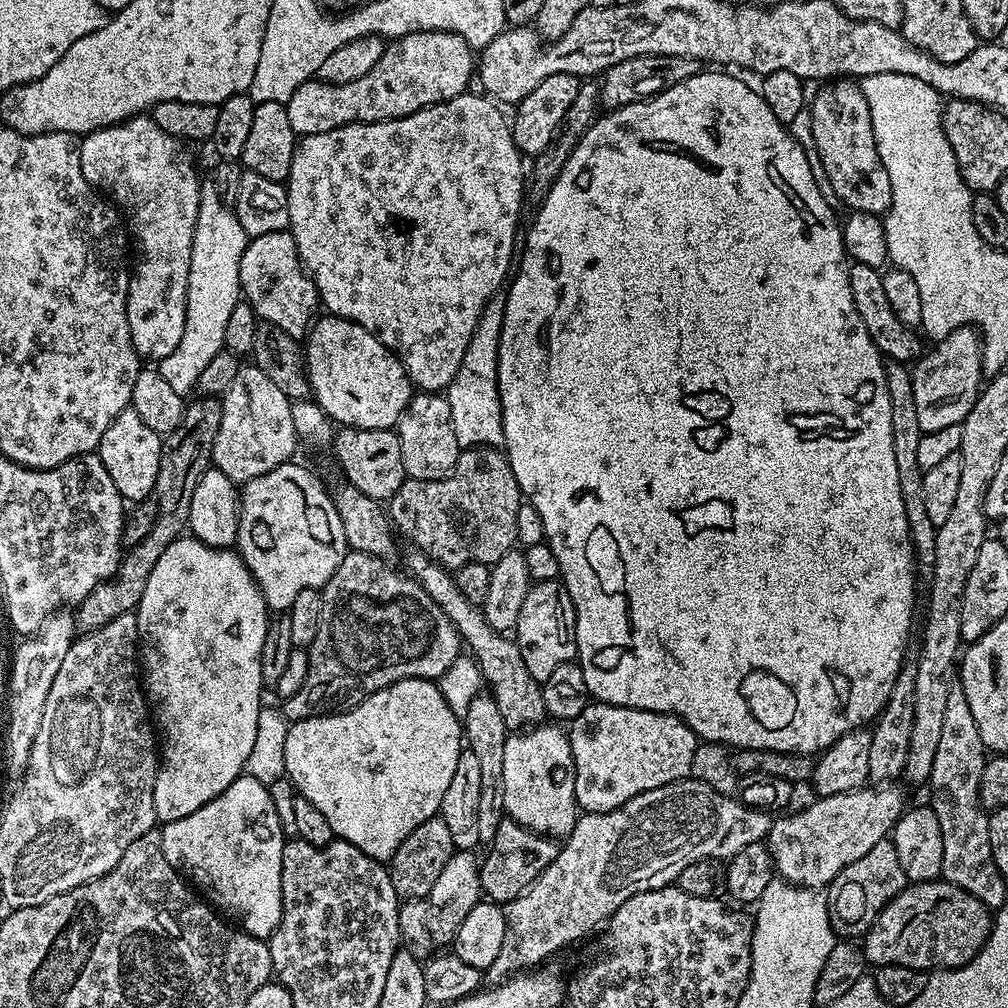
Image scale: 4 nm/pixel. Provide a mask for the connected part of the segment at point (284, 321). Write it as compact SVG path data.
M288 230L249 239L240 263L240 290L263 323L278 326L278 330L286 330L286 334L297 338L307 333L317 315L316 282L301 264L296 243Z

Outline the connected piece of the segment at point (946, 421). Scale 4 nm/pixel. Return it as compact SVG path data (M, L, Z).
M954 331L931 347L915 361L916 368L911 369L918 426L923 433L963 424L982 387L982 344L975 331Z

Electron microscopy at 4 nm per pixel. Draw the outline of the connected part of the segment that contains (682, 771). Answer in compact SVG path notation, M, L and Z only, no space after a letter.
M592 702L570 724L576 763L576 803L585 813L608 812L630 798L692 775L698 737L679 716Z

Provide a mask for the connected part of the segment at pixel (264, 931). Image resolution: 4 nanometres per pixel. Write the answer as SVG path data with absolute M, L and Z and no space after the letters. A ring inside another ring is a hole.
M242 774L230 782L222 794L206 802L206 806L194 810L194 814L186 814L186 818L178 818L159 829L162 854L166 854L166 862L170 862L176 872L191 881L207 897L213 909L235 922L240 931L248 932L262 941L271 938L286 920L284 828L280 825L280 812L276 809L272 791L269 785Z

